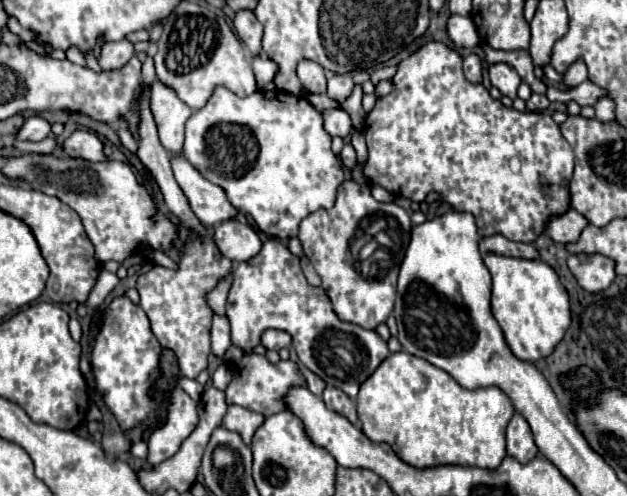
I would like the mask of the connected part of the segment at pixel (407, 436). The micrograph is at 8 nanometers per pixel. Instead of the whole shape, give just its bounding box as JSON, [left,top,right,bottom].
[356,351,514,469]

